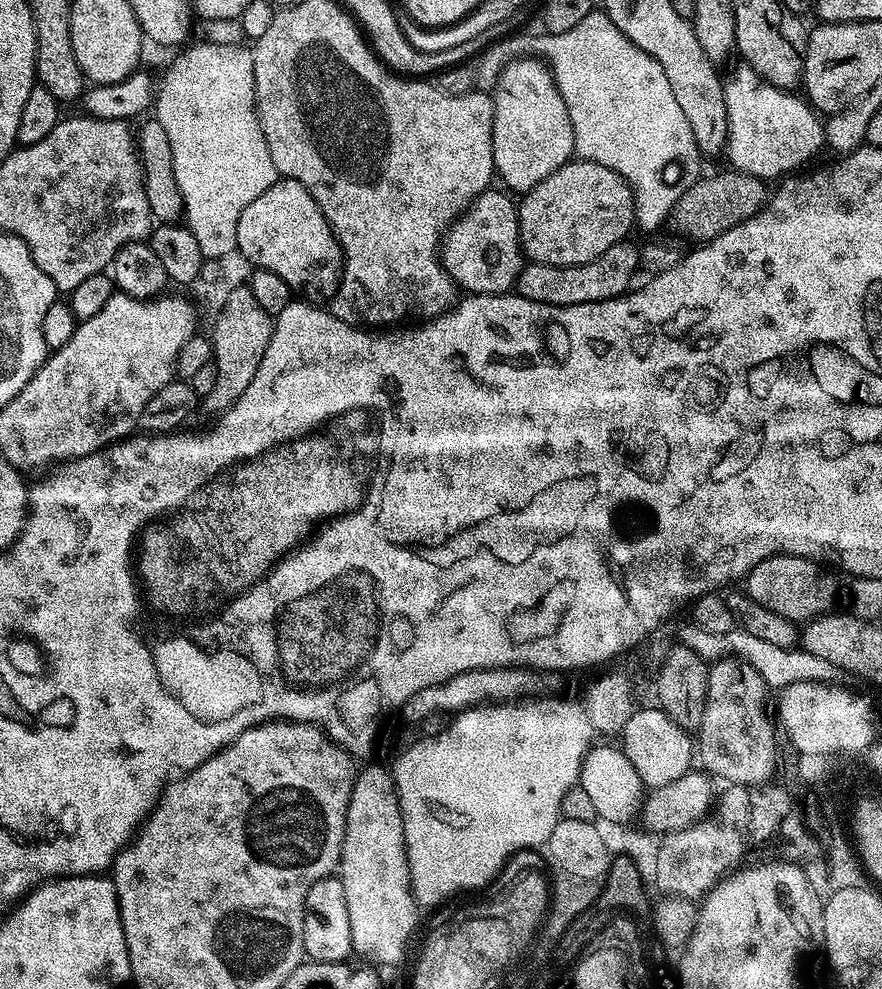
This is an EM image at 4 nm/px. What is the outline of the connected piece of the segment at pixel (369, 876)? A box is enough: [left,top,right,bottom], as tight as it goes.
[338,767,418,966]

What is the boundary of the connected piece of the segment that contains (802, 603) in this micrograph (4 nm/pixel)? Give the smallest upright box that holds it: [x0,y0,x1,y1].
[746,556,840,622]

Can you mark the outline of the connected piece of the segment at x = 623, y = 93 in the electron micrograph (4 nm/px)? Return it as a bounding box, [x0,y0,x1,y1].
[474,10,702,232]

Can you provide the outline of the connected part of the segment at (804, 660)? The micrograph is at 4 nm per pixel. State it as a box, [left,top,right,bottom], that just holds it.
[680,626,833,690]

